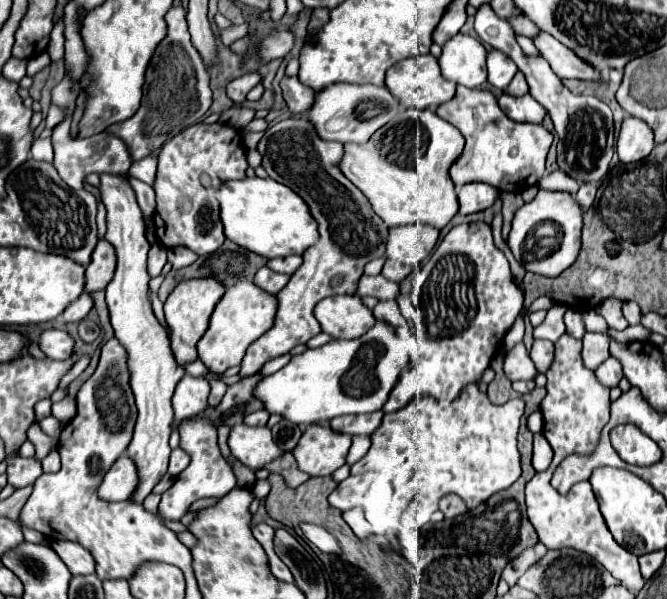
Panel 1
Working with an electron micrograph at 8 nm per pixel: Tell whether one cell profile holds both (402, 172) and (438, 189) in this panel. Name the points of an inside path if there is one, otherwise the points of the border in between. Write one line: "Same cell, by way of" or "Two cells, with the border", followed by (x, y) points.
Same cell, by way of (416, 194)

